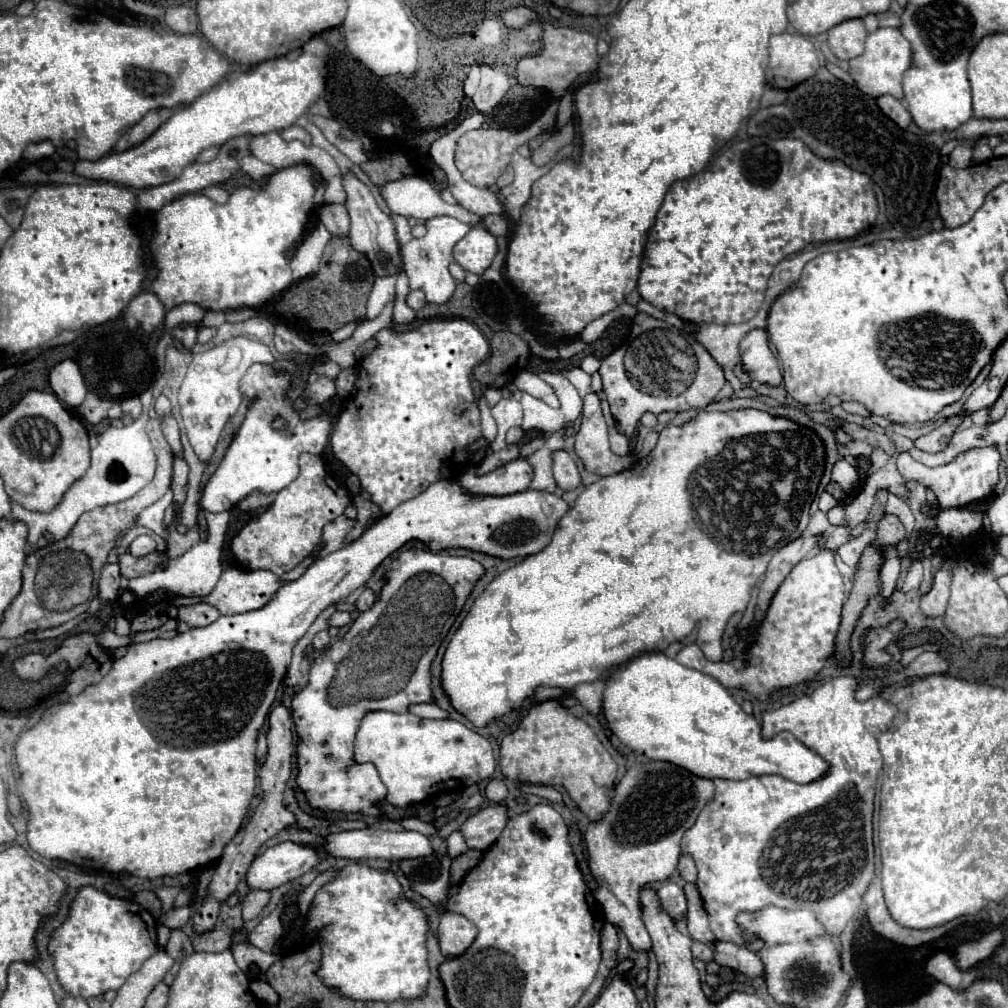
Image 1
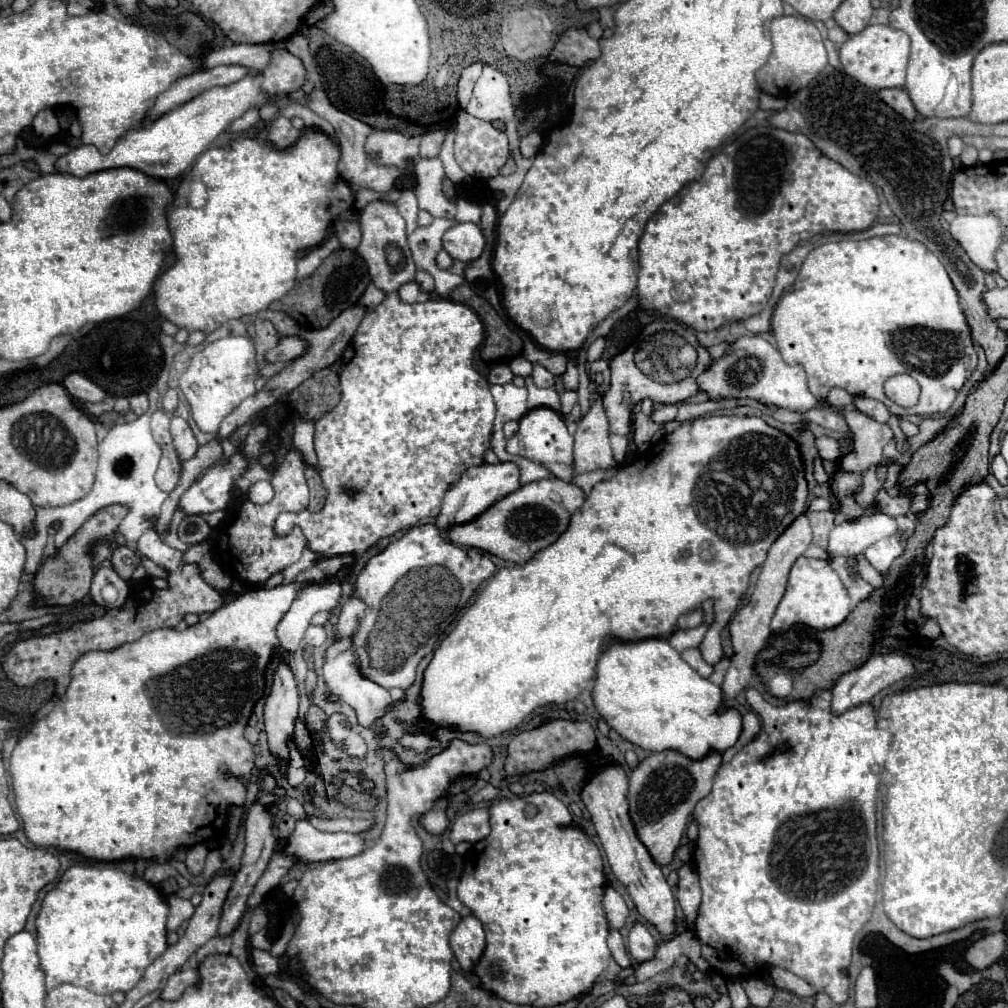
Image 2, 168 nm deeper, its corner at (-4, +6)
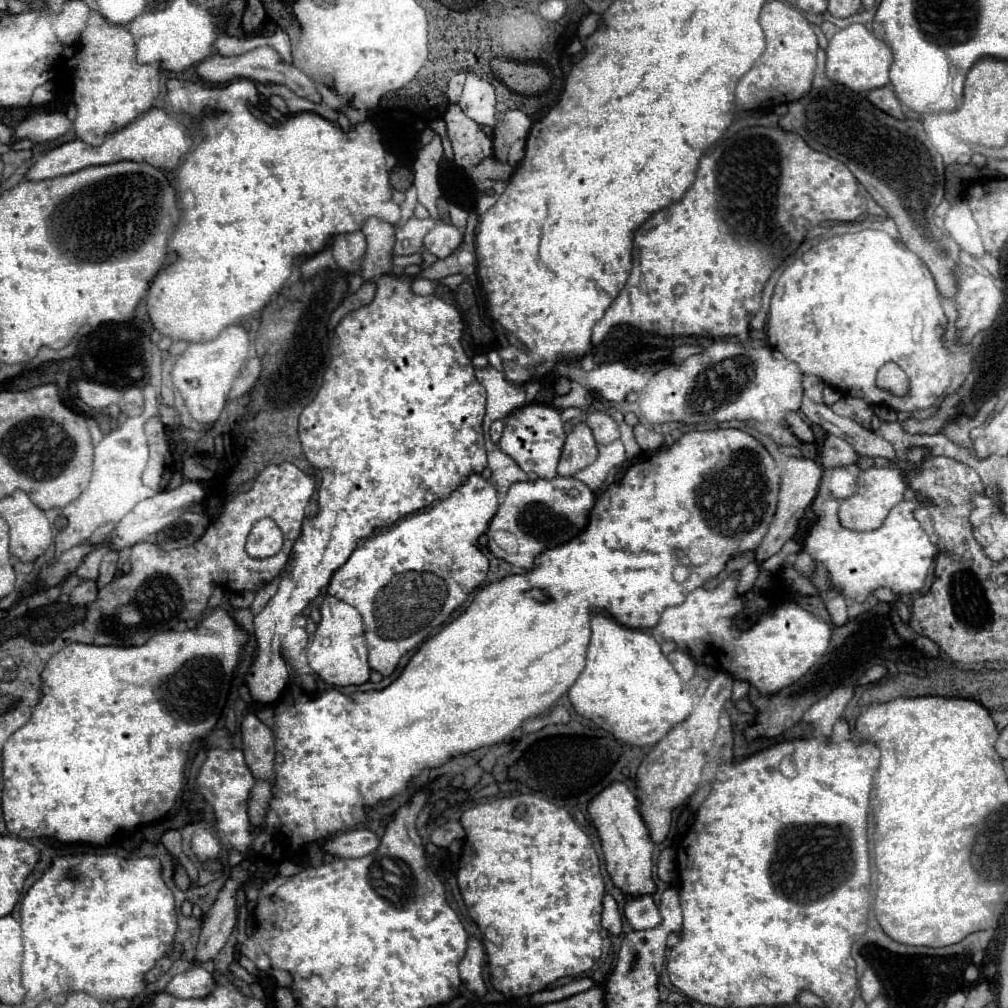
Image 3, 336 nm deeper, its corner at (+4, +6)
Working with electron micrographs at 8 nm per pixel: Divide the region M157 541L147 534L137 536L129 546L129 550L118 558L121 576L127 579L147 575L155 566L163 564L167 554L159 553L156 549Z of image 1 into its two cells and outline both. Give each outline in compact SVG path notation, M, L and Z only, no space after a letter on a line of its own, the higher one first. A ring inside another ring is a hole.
M149 533L142 534L132 541L128 551L134 557L144 557L144 555L149 555L149 553L157 549L156 543L157 541Z
M157 550L149 553L149 555L144 555L144 557L134 557L128 551L119 556L117 563L120 564L121 576L130 580L147 575L155 569L155 566L163 564L166 558L167 554L159 553Z

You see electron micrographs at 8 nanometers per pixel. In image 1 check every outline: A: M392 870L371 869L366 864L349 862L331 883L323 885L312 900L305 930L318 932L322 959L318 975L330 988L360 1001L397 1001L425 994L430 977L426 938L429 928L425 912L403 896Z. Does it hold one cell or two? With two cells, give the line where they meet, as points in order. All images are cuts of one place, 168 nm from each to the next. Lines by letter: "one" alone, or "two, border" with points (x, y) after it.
A: one

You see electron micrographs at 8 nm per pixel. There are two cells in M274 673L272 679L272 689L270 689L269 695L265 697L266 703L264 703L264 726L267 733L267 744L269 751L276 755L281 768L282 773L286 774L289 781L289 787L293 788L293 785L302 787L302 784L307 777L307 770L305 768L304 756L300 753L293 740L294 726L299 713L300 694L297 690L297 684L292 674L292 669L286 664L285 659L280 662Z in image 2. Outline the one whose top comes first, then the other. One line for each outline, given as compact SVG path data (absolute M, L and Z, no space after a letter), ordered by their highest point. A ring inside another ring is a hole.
M285 659L280 662L272 679L272 689L265 697L264 726L269 751L276 755L282 773L286 774L290 761L288 740L293 739L294 726L299 713L300 694Z
M289 739L287 744L290 755L290 761L286 772L287 781L289 781L290 788L293 788L293 785L298 785L298 788L300 788L302 787L305 777L307 777L307 770L303 760L304 756L300 753L293 739Z

